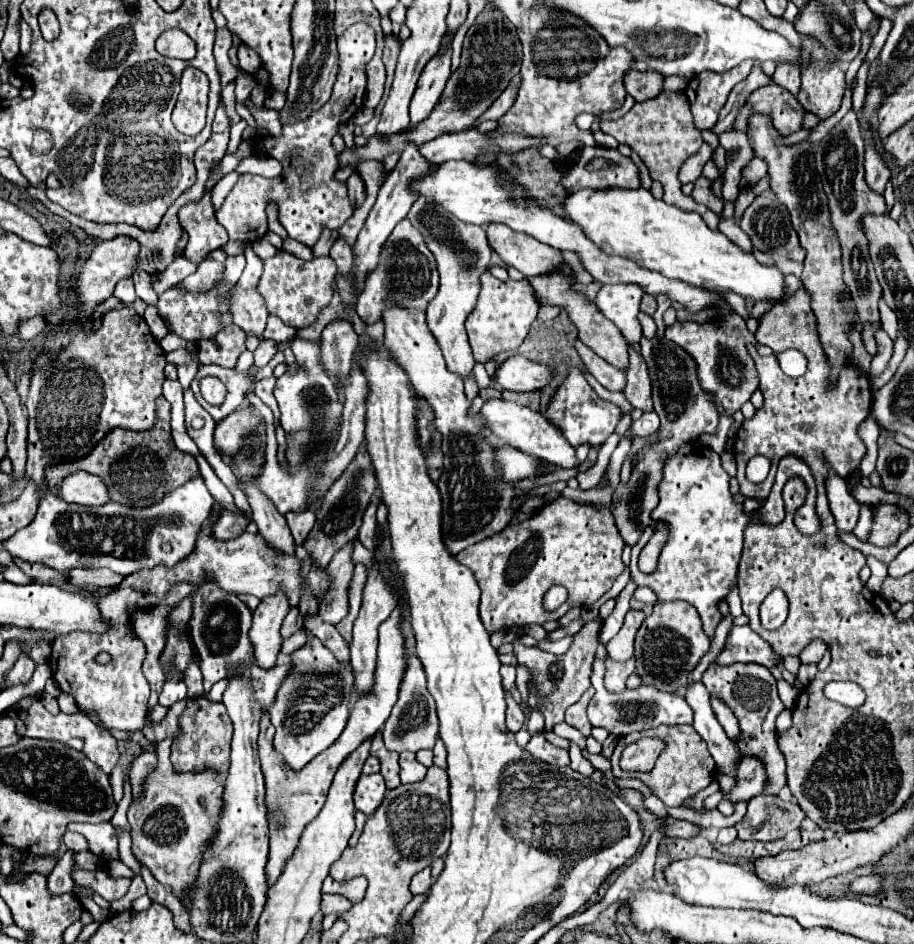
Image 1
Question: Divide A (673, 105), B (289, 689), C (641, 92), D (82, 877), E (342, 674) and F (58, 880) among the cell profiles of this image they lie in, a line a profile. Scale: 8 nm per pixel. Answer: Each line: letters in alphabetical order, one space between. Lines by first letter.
A
B E
C
D
F

